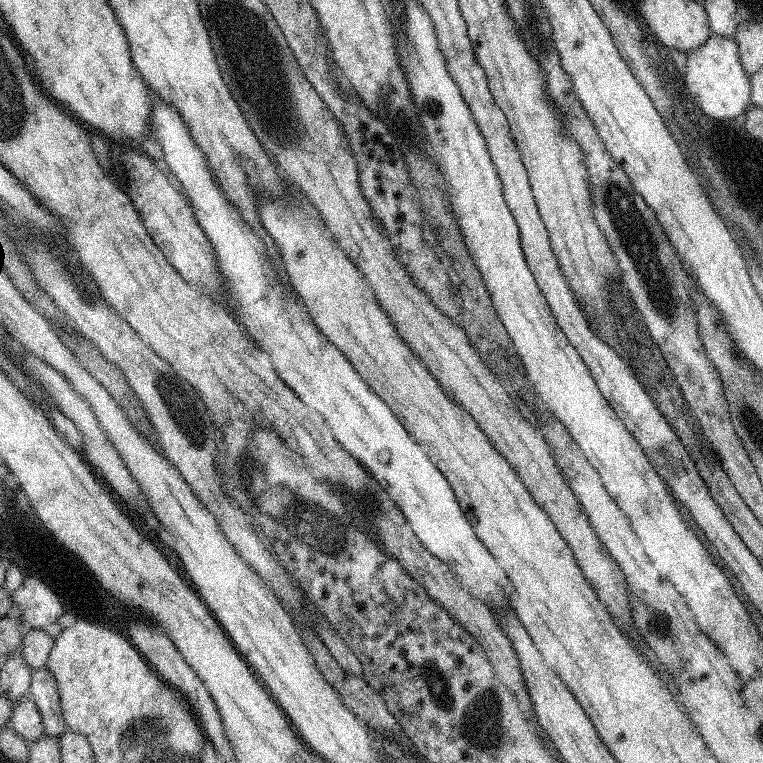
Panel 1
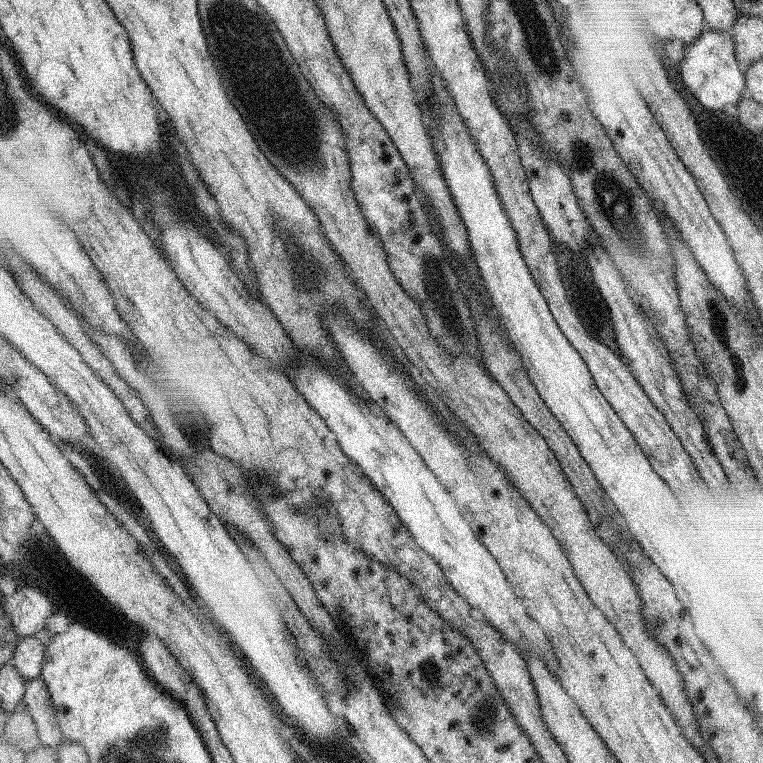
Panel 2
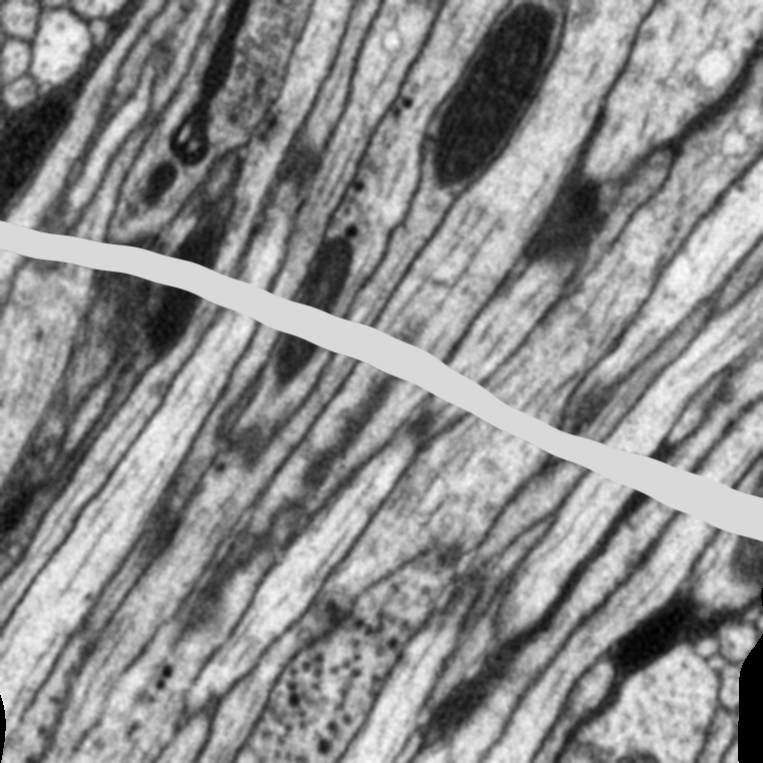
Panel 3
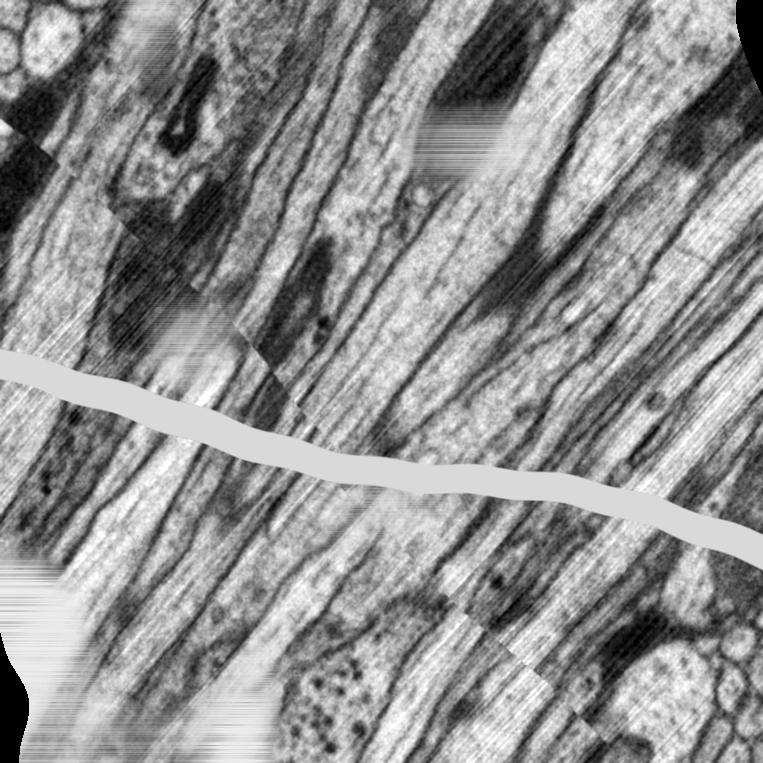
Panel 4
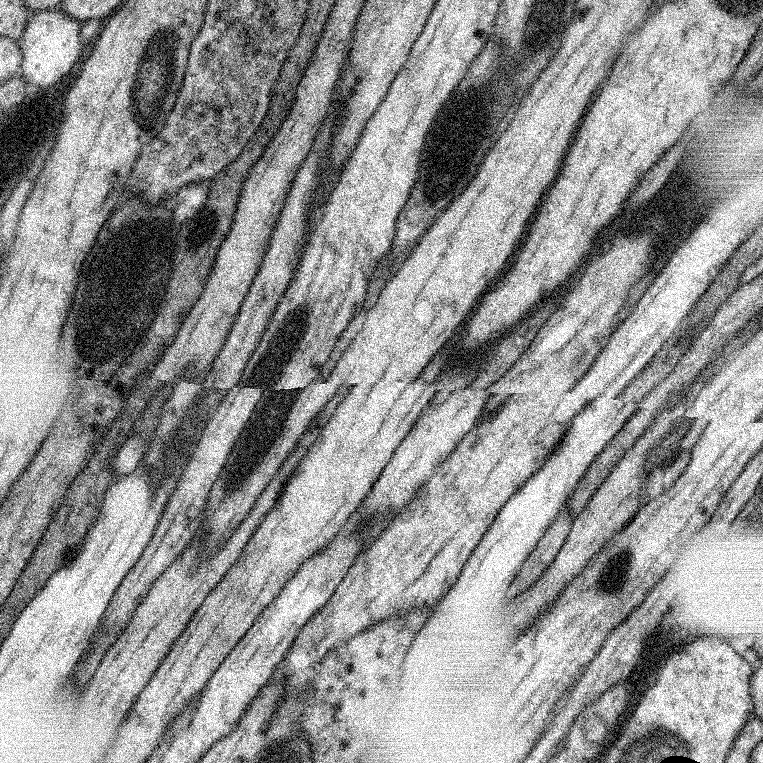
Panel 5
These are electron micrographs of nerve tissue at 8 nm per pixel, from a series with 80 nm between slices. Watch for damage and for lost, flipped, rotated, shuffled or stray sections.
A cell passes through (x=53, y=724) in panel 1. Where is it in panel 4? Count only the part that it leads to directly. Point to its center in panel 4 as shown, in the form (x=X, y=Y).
(x=719, y=733)

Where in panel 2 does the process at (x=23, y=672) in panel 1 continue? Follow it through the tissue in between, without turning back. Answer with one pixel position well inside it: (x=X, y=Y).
(x=7, y=687)

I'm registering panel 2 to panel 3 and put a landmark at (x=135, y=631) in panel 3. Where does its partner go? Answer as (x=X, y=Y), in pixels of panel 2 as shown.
(x=622, y=616)

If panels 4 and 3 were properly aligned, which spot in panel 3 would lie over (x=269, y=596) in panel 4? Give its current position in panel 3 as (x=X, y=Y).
(x=255, y=593)

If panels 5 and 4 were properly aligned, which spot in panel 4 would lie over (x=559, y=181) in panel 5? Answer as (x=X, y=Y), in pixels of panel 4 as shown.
(x=567, y=159)

